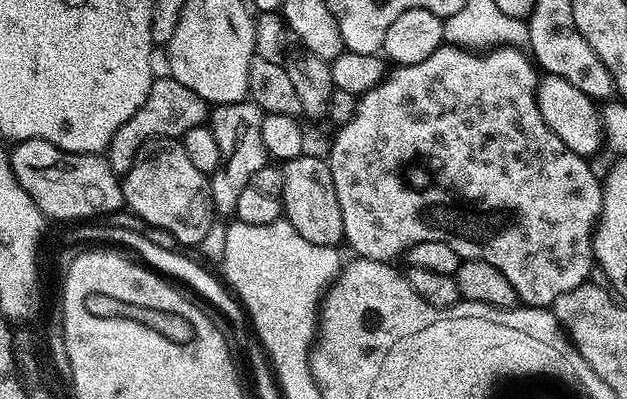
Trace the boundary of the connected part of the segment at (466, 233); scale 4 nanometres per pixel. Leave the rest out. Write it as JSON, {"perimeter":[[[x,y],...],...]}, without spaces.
{"perimeter":[[[442,46],[422,62],[393,67],[381,84],[359,97],[356,113],[345,124],[339,125],[340,133],[332,144],[332,153],[326,156],[328,169],[334,178],[334,190],[338,194],[338,206],[342,210],[344,240],[356,251],[353,253],[357,257],[392,262],[395,256],[403,257],[418,242],[446,242],[446,246],[454,246],[463,259],[490,262],[490,266],[502,270],[510,286],[514,286],[517,301],[529,308],[548,308],[556,301],[558,294],[574,290],[574,286],[585,283],[591,277],[588,275],[592,268],[594,272],[592,234],[600,216],[604,189],[598,176],[596,180],[592,173],[588,165],[591,163],[570,150],[570,146],[566,146],[566,142],[562,142],[562,138],[558,138],[558,134],[546,126],[536,101],[538,72],[533,61],[525,56],[518,49],[507,46],[483,54],[467,48]]]}

